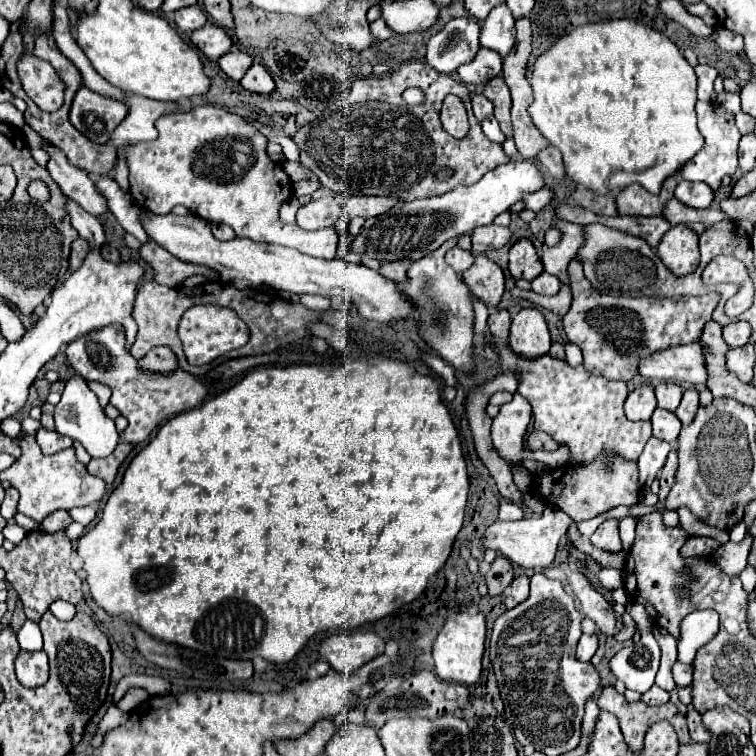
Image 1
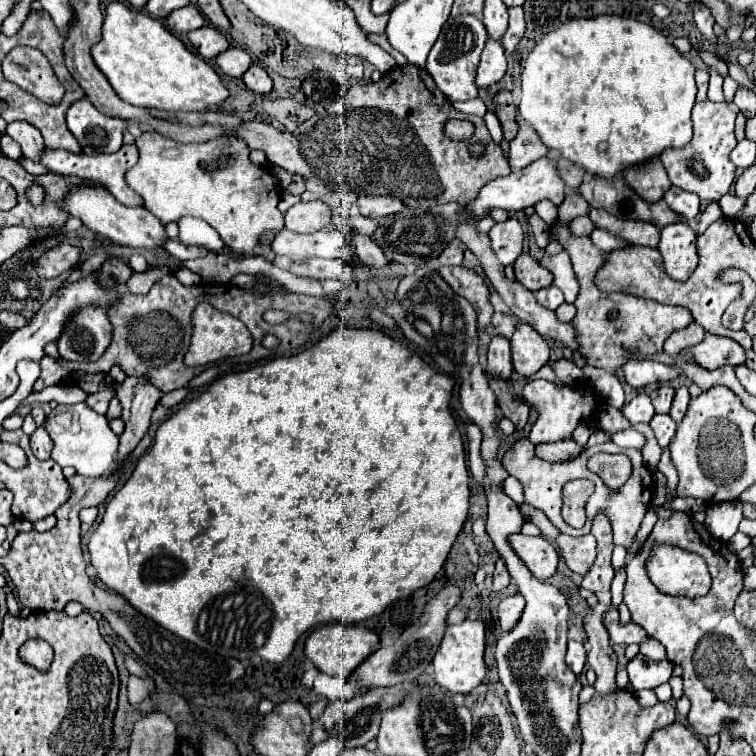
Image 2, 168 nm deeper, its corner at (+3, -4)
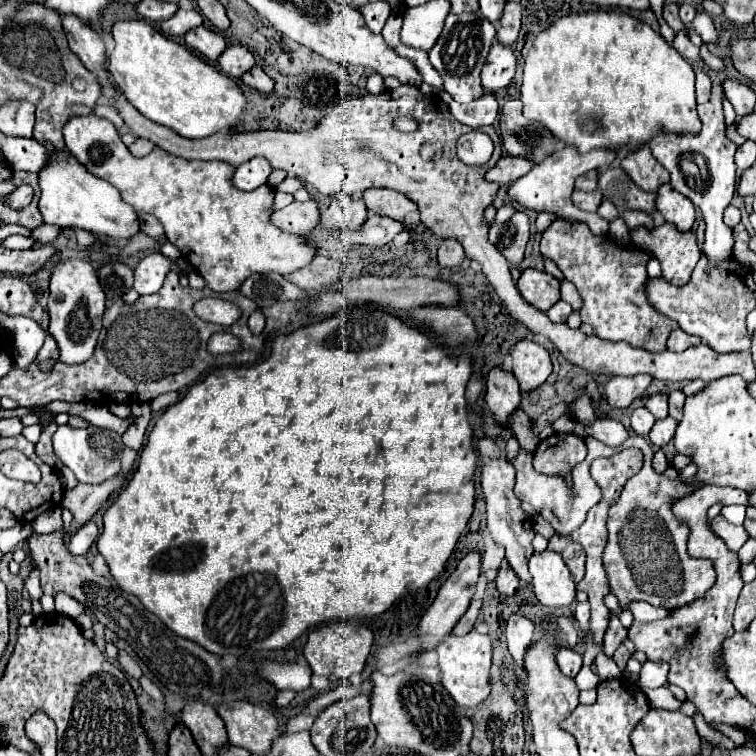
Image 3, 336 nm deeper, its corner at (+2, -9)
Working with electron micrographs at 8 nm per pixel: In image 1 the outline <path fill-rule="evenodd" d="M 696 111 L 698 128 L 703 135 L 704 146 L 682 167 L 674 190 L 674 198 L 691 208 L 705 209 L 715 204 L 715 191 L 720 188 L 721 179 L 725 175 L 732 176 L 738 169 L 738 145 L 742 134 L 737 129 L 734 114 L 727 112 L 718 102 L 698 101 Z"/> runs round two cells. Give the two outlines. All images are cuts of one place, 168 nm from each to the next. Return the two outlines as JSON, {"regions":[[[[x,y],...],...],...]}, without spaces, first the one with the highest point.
{"regions":[[[[698,101],[696,111],[704,146],[682,167],[679,178],[691,182],[706,182],[713,191],[717,191],[720,188],[721,179],[725,175],[732,176],[738,169],[738,145],[742,134],[737,129],[734,114],[727,112],[718,102]]],[[[678,178],[674,198],[691,208],[705,209],[715,204],[715,191],[706,182],[691,182]]]]}

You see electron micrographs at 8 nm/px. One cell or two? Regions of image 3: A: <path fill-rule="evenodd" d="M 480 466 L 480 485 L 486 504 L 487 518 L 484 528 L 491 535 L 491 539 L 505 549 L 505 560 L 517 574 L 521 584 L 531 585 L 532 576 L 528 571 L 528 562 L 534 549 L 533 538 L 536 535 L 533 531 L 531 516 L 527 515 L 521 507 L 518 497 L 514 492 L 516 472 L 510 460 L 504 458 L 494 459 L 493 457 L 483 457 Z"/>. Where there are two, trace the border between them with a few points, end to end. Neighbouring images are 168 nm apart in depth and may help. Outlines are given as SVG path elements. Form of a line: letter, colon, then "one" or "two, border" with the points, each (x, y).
A: one

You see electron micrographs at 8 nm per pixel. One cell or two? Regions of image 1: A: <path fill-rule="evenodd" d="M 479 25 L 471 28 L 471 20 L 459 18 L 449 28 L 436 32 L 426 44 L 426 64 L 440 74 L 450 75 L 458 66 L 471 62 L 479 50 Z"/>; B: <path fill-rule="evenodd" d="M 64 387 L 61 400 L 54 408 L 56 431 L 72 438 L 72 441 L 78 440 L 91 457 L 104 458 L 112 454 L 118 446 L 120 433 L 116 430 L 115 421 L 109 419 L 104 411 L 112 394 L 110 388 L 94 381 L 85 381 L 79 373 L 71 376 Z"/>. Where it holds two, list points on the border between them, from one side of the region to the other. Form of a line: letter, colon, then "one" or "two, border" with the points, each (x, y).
A: one
B: two, border (88, 381), (88, 387), (103, 407)

